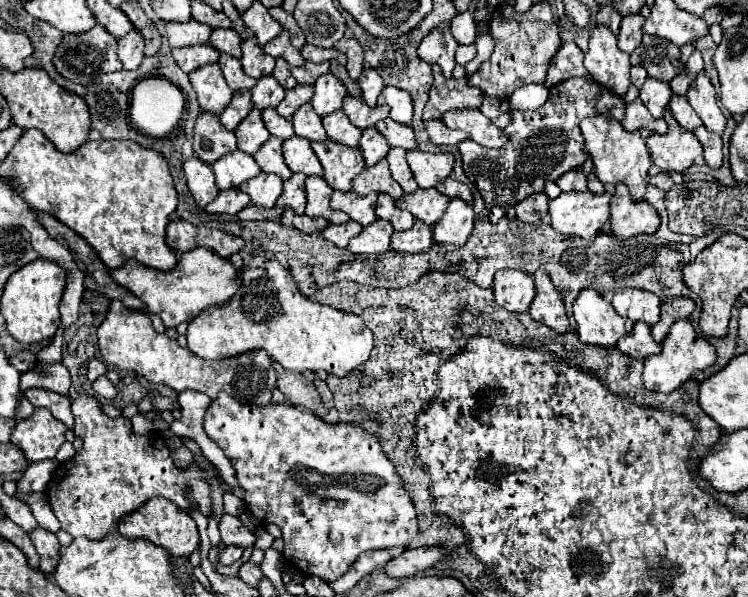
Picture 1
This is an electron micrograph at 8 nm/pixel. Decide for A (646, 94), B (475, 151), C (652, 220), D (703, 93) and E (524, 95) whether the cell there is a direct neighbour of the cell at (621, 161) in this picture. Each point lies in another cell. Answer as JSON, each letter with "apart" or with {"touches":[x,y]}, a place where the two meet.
{"A":"apart","B":{"touches":[592,116]},"C":{"touches":[629,192]},"D":"apart","E":"apart"}

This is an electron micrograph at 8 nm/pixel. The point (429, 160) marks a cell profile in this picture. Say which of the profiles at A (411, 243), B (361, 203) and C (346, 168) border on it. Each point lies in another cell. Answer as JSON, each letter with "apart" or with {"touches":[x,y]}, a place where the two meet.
{"A":"apart","B":"apart","C":"apart"}

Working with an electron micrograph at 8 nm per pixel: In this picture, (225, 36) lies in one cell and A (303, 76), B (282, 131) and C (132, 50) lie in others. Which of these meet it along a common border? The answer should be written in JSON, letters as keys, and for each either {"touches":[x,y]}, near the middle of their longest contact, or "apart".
{"A":"apart","B":"apart","C":"apart"}

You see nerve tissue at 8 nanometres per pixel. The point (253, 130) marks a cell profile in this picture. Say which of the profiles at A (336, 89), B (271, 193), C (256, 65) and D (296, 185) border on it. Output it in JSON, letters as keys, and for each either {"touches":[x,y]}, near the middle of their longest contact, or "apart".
{"A":"apart","B":"apart","C":"apart","D":"apart"}

